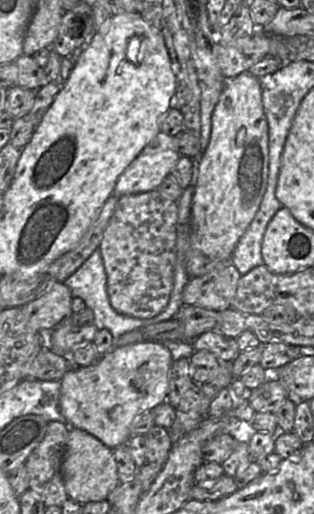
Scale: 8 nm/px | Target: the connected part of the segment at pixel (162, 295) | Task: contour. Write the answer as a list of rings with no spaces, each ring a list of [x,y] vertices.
[[[159,189],[119,198],[99,245],[110,304],[118,313],[149,319],[160,314],[168,305],[176,263],[177,221],[178,202],[166,197]]]

